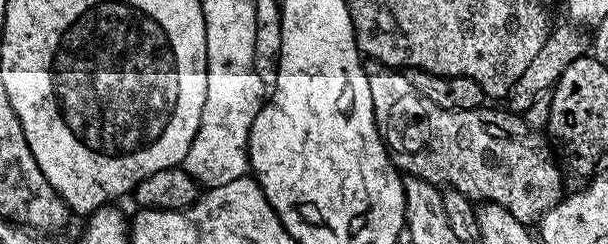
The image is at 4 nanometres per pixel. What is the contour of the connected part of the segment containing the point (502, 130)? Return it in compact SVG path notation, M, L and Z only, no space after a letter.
M367 60L365 66L368 88L372 91L372 111L378 134L393 154L395 167L403 174L419 177L439 187L460 191L474 203L504 207L527 227L537 226L546 210L562 200L563 170L560 165L558 170L558 165L554 162L554 153L550 150L551 142L545 136L542 138L543 134L539 130L531 129L529 123L519 114L505 108L494 110L491 107L472 111L445 109L432 103L432 99L424 99L424 95L420 95L420 91L416 91L416 87L408 83L405 72L381 65L379 61Z

